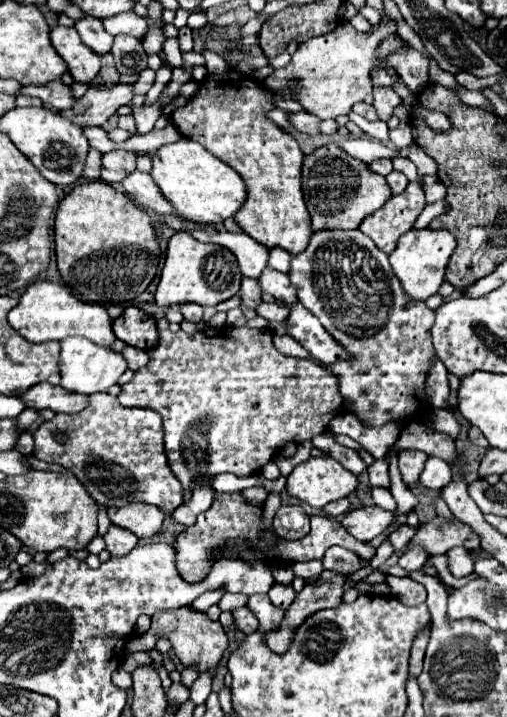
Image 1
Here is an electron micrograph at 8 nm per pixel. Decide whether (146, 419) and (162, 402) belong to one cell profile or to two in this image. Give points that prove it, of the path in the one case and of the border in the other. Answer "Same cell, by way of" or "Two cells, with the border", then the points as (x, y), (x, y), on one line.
Two cells, with the border (118, 397), (118, 401), (126, 407), (153, 409), (162, 416), (165, 452), (168, 456), (170, 467), (184, 486), (184, 490)

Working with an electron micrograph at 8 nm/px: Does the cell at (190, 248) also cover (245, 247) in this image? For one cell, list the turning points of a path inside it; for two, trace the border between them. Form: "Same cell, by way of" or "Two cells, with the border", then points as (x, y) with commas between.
Two cells, with the border (188, 232), (194, 239), (202, 243), (221, 245), (221, 248), (229, 249), (229, 252), (236, 256), (237, 264), (243, 276)

